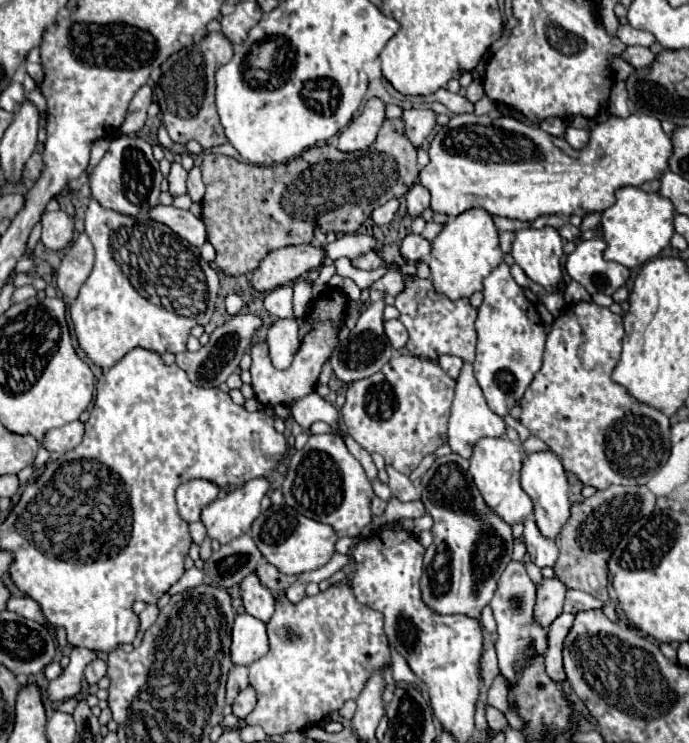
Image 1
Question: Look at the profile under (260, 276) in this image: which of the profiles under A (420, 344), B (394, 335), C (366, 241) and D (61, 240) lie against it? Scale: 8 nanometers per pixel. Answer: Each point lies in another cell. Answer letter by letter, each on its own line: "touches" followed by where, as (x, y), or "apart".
A: apart
B: apart
C: touches (323, 251)
D: apart

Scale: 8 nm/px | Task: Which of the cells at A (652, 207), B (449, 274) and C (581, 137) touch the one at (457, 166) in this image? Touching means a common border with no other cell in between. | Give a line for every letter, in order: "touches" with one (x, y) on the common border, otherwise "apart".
A: touches (614, 195)
B: touches (472, 208)
C: touches (577, 148)

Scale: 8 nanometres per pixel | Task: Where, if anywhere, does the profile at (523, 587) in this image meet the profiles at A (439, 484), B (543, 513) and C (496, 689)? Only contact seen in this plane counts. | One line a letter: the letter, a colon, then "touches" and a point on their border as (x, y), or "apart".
A: touches (497, 581)
B: apart
C: touches (505, 677)

